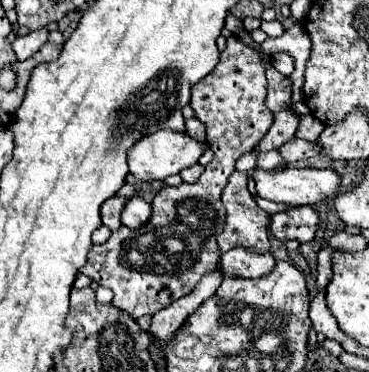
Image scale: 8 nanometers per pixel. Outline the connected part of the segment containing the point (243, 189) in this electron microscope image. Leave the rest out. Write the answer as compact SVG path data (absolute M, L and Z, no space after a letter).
M235 171L235 173L229 177L229 183L227 183L227 187L223 189L223 205L225 205L227 217L225 217L223 233L221 233L219 239L217 239L221 253L233 249L235 245L243 245L243 247L247 247L247 249L251 249L251 251L269 251L269 239L267 239L269 213L265 213L263 209L259 209L259 207L255 205L251 193L247 191L247 177L245 177L245 173Z

